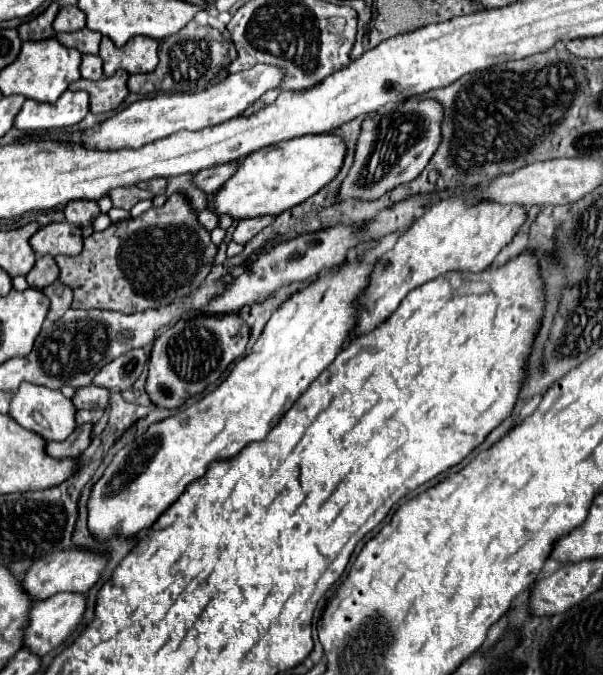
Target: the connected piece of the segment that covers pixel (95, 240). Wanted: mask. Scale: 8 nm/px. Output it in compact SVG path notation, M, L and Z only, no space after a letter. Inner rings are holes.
M173 194L161 208L151 208L139 218L111 224L103 232L93 232L85 238L83 252L77 256L55 256L61 270L59 280L73 290L71 308L103 308L121 314L133 314L147 308L159 308L181 300L193 288L199 288L211 270L217 246L211 242L209 232L197 224L197 214L189 208L181 194Z

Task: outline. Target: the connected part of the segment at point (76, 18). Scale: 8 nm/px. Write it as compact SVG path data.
M65 6L59 10L57 18L53 20L53 30L59 32L75 32L85 26L85 14L77 6Z

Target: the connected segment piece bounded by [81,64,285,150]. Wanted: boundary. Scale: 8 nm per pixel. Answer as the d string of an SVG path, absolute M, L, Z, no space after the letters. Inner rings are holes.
M257 64L249 70L241 70L237 74L227 74L223 80L209 88L195 90L193 94L179 92L163 92L157 96L141 98L133 102L129 108L117 112L109 120L101 124L99 134L81 136L81 144L97 150L117 150L117 148L139 148L157 138L165 138L179 130L201 130L207 126L221 124L229 118L243 114L249 106L253 106L265 92L281 86L285 78L285 68L273 64Z

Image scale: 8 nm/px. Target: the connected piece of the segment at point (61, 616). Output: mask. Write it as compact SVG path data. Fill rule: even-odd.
M61 592L47 600L37 600L31 608L31 624L25 630L25 646L37 654L47 654L49 650L63 644L81 624L87 608L87 596L81 592Z

